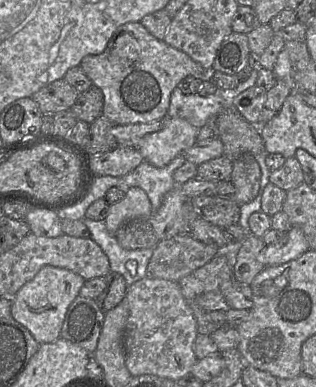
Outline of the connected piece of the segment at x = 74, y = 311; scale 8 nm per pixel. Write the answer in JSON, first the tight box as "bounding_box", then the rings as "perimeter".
{"bounding_box":[61,295,105,355],"perimeter":[[[78,295],[67,309],[61,329],[61,338],[85,349],[91,355],[95,352],[102,329],[105,312],[95,299]]]}

